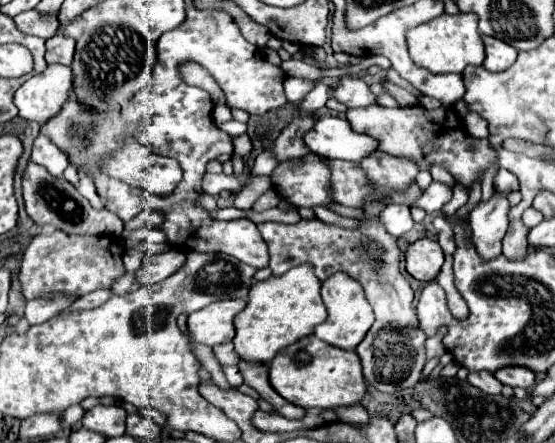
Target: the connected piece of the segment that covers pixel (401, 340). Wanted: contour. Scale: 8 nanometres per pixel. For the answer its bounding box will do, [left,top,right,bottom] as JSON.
[257,151,427,393]

